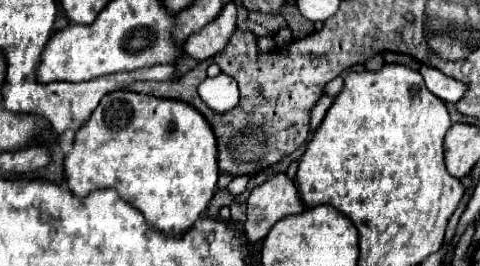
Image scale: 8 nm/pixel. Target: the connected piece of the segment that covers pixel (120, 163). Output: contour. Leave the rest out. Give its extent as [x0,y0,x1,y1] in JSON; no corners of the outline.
[64,90,218,236]

